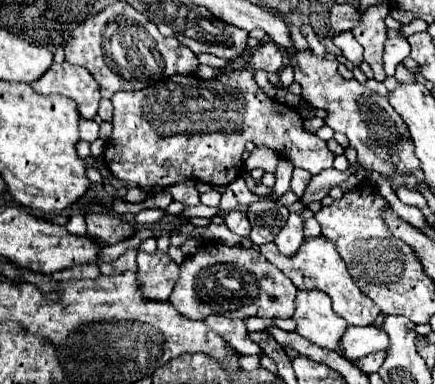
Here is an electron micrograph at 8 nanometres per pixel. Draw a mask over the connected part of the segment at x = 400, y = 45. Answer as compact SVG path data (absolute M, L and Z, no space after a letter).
M388 38L384 46L384 58L392 58L392 74L394 68L410 54L410 44L406 38Z

